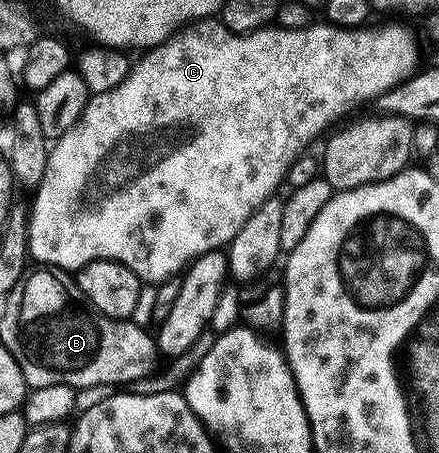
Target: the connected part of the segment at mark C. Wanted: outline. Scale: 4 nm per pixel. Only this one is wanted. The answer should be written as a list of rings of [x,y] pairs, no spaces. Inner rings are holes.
[[[206,19],[186,25],[142,57],[145,58],[138,65],[136,62],[132,66],[127,79],[119,87],[106,93],[92,94],[81,118],[62,137],[56,138],[55,144],[49,149],[46,173],[33,193],[33,209],[31,205],[31,212],[27,217],[28,256],[32,260],[34,257],[41,261],[37,263],[42,266],[52,267],[57,271],[76,271],[92,261],[107,259],[123,263],[146,282],[160,283],[180,274],[194,259],[229,245],[240,228],[247,223],[248,217],[278,192],[277,188],[285,181],[289,162],[294,161],[308,146],[305,145],[308,141],[313,140],[339,117],[347,116],[356,105],[369,100],[372,102],[383,96],[388,89],[393,89],[406,80],[414,72],[417,49],[413,46],[412,37],[401,25],[369,30],[369,27],[341,29],[337,25],[314,23],[299,31],[266,27],[256,29],[253,33],[232,33],[220,20]]]

